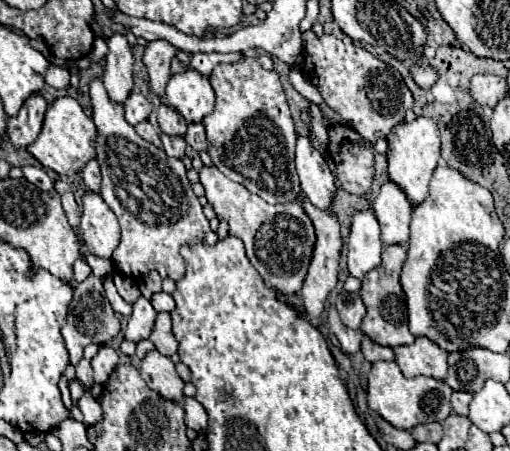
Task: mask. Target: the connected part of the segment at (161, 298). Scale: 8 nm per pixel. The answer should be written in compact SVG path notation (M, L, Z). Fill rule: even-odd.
M158 292L152 296L152 306L156 312L172 312L174 310L174 298L166 292Z

